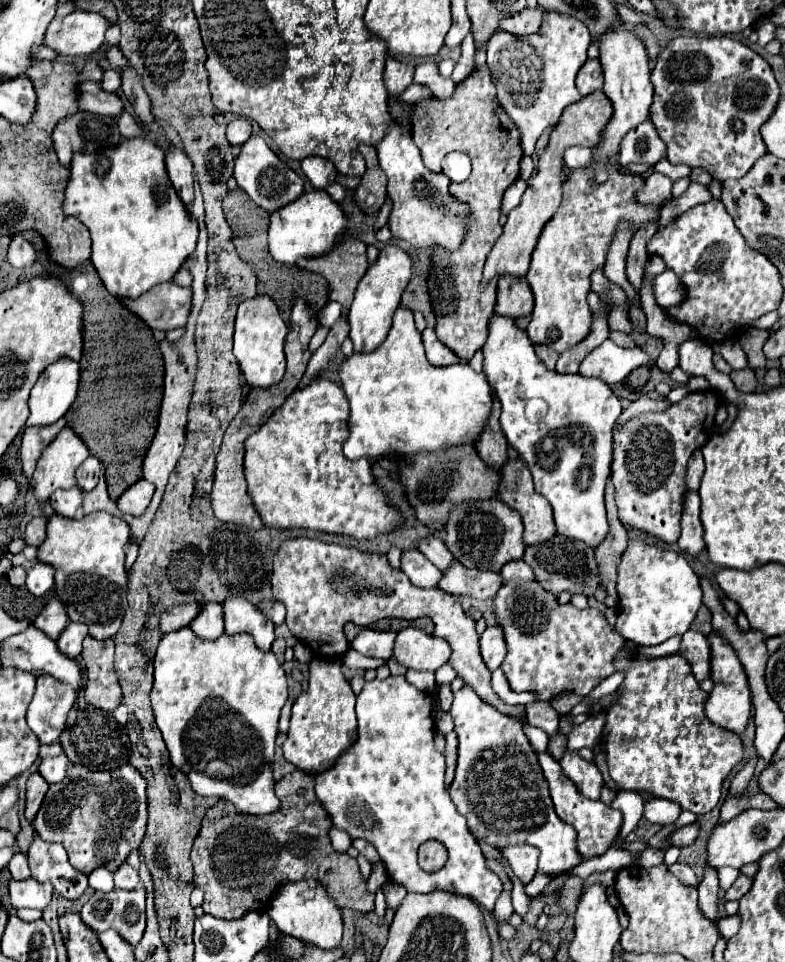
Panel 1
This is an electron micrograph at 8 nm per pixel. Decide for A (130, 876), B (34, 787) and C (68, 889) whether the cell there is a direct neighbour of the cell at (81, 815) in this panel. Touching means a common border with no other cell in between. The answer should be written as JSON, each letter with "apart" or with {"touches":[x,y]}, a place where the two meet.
{"A":{"touches":[119,867]},"B":{"touches":[41,802]},"C":{"touches":[65,851]}}

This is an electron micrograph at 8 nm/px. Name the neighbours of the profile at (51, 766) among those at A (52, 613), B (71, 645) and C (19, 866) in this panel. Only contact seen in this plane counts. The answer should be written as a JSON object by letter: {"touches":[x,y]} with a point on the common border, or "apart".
{"A":"apart","B":"apart","C":"apart"}

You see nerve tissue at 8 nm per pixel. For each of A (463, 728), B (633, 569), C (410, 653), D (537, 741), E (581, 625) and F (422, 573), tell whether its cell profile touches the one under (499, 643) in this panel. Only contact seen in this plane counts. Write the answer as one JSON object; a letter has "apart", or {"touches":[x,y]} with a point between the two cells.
{"A":"apart","B":"apart","C":"apart","D":"apart","E":{"touches":[505,642]},"F":"apart"}

